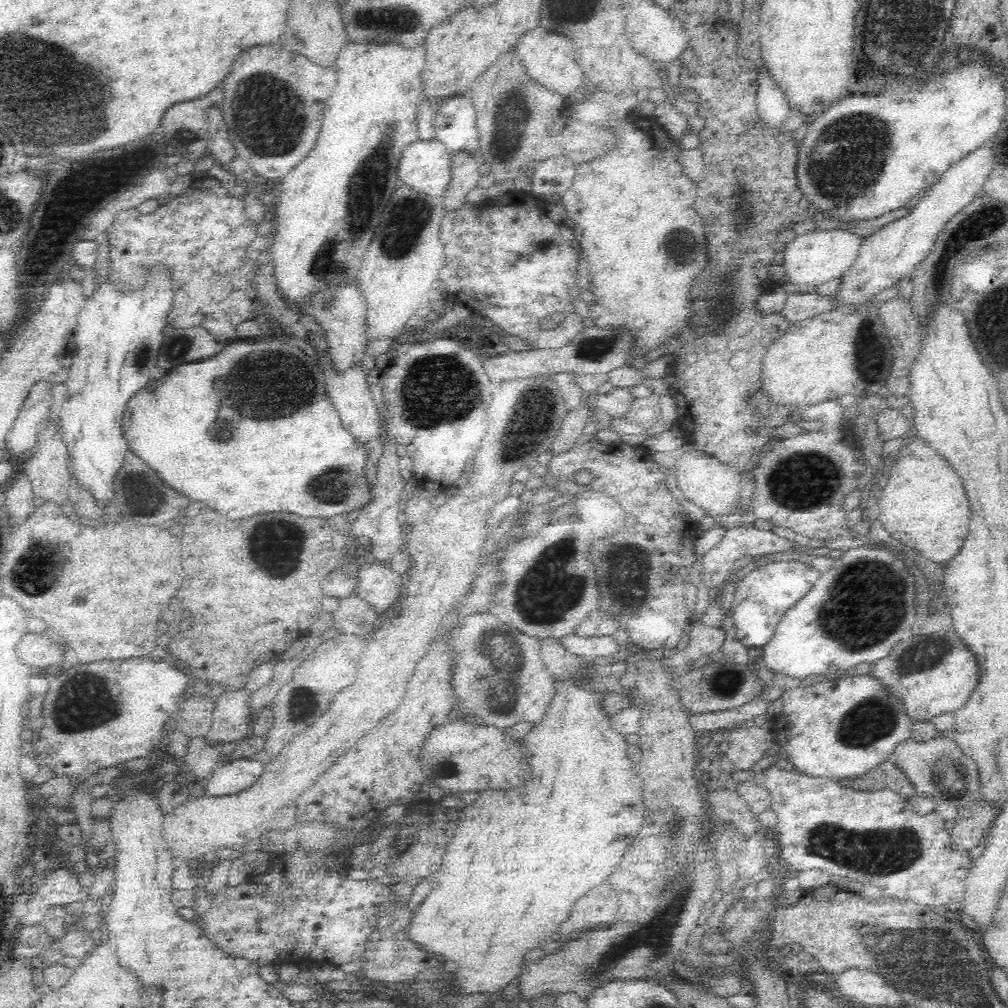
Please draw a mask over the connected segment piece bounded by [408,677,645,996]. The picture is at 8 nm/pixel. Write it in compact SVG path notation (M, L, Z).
M582 677L580 681L576 682L572 682L572 679L554 679L553 686L554 695L552 702L548 703L544 718L538 723L530 724L529 732L526 732L526 736L520 741L522 743L521 749L526 754L530 754L530 758L528 758L530 780L524 780L522 786L480 790L478 792L478 800L464 808L462 822L458 828L455 828L456 832L453 833L450 844L445 846L446 854L442 858L442 870L438 872L438 882L436 882L436 878L431 878L431 884L434 884L434 888L422 900L422 903L416 905L418 908L414 907L412 922L408 928L410 940L420 943L426 951L440 954L440 956L460 964L460 972L453 976L456 978L454 982L460 984L458 986L460 996L475 994L476 992L493 993L498 989L504 990L513 980L522 976L523 970L527 966L524 954L537 948L537 946L543 946L548 939L554 938L560 924L568 918L572 904L578 898L582 898L588 890L598 886L606 876L610 876L612 868L620 862L624 850L628 848L628 844L632 842L632 838L636 836L636 832L640 830L642 820L644 820L643 782L637 774L637 765L626 754L629 744L626 742L625 734L612 727L611 716L608 716L604 710L602 702L604 702L607 692L593 690L589 684L582 682Z

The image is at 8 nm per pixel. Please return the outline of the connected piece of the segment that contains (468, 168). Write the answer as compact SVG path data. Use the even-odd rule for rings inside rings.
M464 150L455 152L454 156L451 156L452 180L443 197L447 211L462 209L462 198L472 188L478 186L478 180L481 178L478 165L481 160L474 154L476 153ZM476 158L478 158L478 162L476 162Z

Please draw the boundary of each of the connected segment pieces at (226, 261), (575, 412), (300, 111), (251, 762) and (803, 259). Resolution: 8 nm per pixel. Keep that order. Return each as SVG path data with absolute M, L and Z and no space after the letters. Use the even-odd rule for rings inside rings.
M218 180L196 184L214 186L187 187L176 199L150 208L146 214L137 214L135 209L122 210L106 230L110 245L107 272L120 285L136 286L136 278L142 280L145 274L140 268L164 262L170 266L176 286L176 300L168 322L174 328L203 326L218 343L229 344L236 338L236 326L252 319L257 308L253 297L250 302L250 298L242 294L250 282L248 274L252 264L246 260L246 246L254 240L254 226L244 216L244 202L230 198L228 192L218 186Z
M585 399L576 408L567 412L562 428L549 450L552 456L570 450L577 443L584 432L584 426L593 420L592 415L592 407Z
M268 44L268 46L252 46L240 58L234 62L234 72L224 80L224 120L228 124L229 140L235 146L237 154L246 160L252 160L252 154L256 156L278 156L286 154L296 148L298 136L304 130L306 114L308 114L308 102L320 100L318 104L318 116L320 108L332 94L338 80L336 66L318 66L300 54L292 54L280 46Z
M252 758L220 764L204 782L207 795L226 796L250 788L264 772L265 764Z
M846 229L824 230L823 232L816 230L804 236L796 236L791 242L781 247L784 251L785 275L791 284L796 286L796 289L803 287L808 290L815 289L828 281L840 279L856 262L862 244L863 238L860 240L855 233L850 233Z

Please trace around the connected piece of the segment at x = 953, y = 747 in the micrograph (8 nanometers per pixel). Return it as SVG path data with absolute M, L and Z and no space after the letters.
M940 737L934 740L926 740L927 742L918 743L912 738L904 740L897 748L894 755L897 757L895 765L898 765L911 783L915 786L917 794L922 794L928 797L929 794L936 794L938 802L944 801L944 796L947 798L961 797L967 790L966 784L966 760L962 756L958 744L953 738Z

